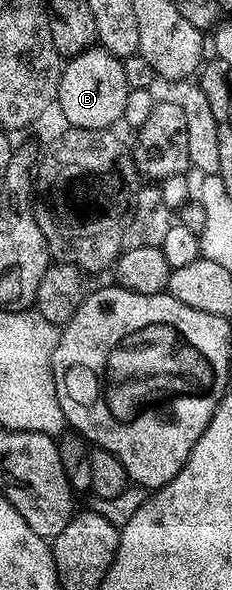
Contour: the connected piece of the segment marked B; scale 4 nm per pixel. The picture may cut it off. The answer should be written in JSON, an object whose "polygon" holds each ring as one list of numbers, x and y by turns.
{"polygon":[[95,45,65,60,56,107,57,110,62,110,62,115,70,127,105,131,113,128,113,123,122,123,124,104,128,102,130,91,123,60,118,59,110,51,105,51,100,45]]}

